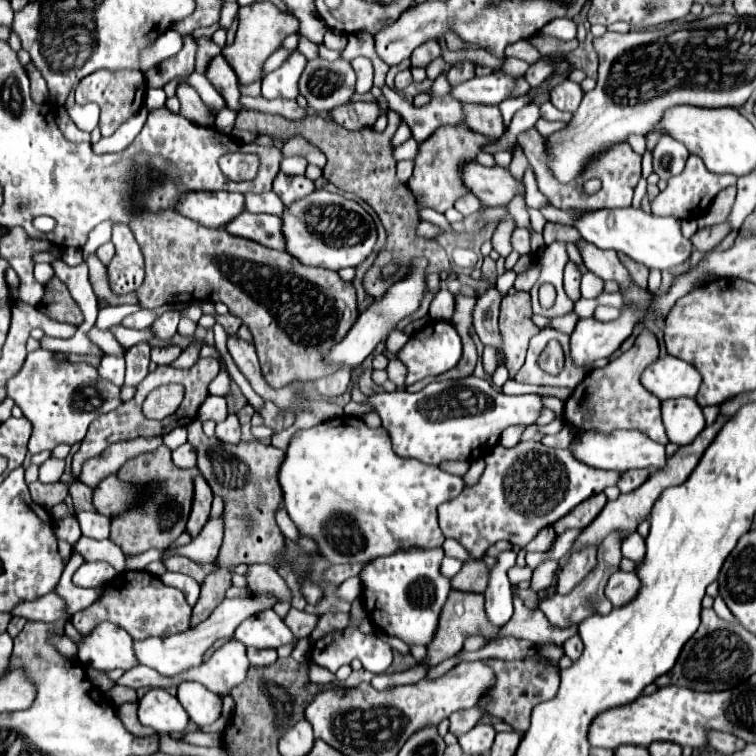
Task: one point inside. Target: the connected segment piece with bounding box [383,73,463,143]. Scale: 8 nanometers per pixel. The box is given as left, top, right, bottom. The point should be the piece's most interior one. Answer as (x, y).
(442, 110)

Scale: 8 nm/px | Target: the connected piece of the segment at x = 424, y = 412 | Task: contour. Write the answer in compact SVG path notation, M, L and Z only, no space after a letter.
M475 375L457 381L433 381L417 393L405 389L395 393L381 391L367 397L367 403L359 405L349 401L345 405L345 413L353 417L375 411L391 437L393 451L403 459L417 459L427 465L439 465L441 461L475 461L497 445L505 427L533 425L541 409L543 405L537 395L511 397Z

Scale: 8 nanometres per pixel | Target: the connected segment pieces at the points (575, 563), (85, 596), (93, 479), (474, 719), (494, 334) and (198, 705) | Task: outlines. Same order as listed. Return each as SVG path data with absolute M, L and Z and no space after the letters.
M587 545L587 547L581 547L579 551L575 551L567 563L563 565L563 569L559 571L559 579L557 579L557 593L565 595L567 591L571 591L575 587L575 583L579 583L579 579L583 579L597 563L597 547L593 545Z
M73 555L71 561L67 563L63 575L61 575L61 581L57 583L55 587L55 593L65 601L65 613L67 617L71 617L73 613L89 607L99 595L101 595L101 587L99 589L81 589L81 587L75 587L71 583L71 577L73 577L73 571L83 563L83 559L79 559L79 555Z
M137 437L137 439L129 439L129 441L119 441L113 443L111 447L107 447L101 455L97 455L95 459L89 459L83 463L81 473L77 477L77 481L95 487L103 477L117 473L119 467L127 461L133 459L133 455L141 455L147 451L155 451L161 445L161 437Z
M471 707L467 711L457 711L455 715L449 717L449 733L459 737L459 735L467 733L469 729L473 729L481 717L483 717L483 713L479 707Z
M497 287L489 289L481 299L477 299L475 313L473 313L473 325L477 329L479 339L483 345L491 345L497 351L499 361L503 363L503 357L499 353L499 329L497 329L497 317L499 317L499 305L503 295Z
M181 683L177 699L197 725L211 725L221 715L221 697L211 693L201 683Z

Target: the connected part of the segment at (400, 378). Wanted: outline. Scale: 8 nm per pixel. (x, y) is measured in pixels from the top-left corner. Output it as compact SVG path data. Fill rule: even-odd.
M389 361L389 367L387 367L387 373L389 373L389 379L397 383L397 387L403 387L405 385L405 377L407 377L407 367L399 361Z

